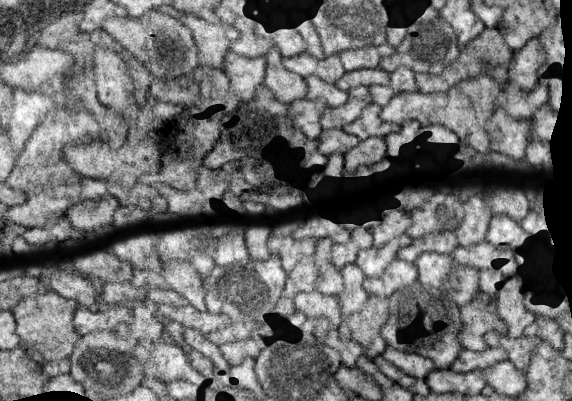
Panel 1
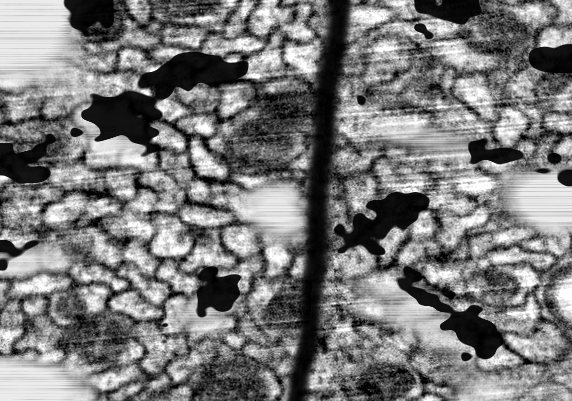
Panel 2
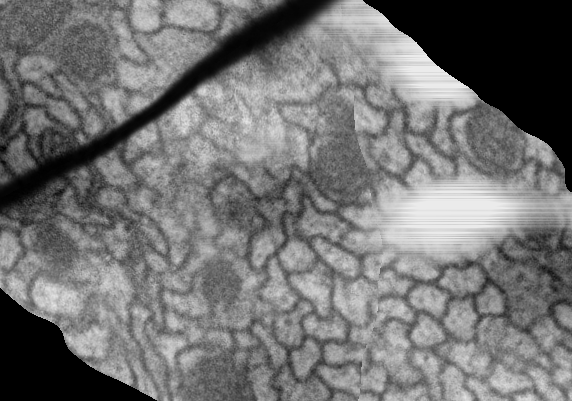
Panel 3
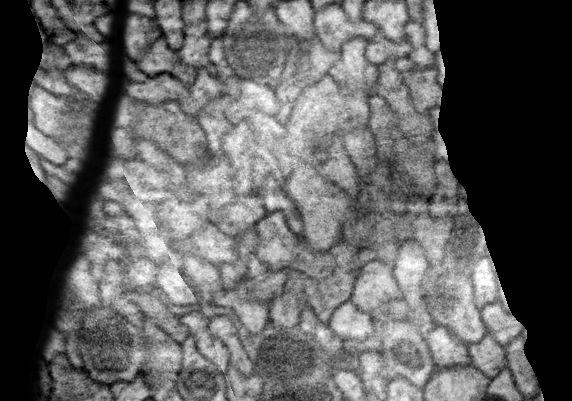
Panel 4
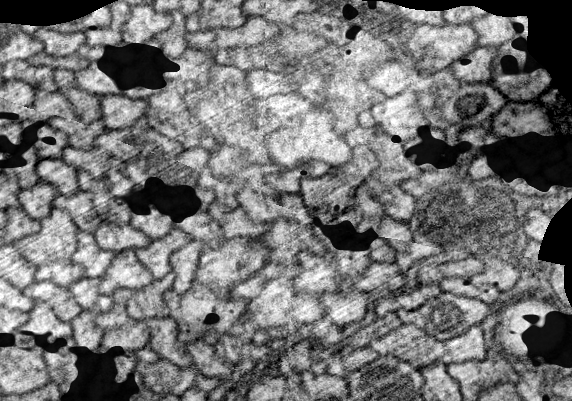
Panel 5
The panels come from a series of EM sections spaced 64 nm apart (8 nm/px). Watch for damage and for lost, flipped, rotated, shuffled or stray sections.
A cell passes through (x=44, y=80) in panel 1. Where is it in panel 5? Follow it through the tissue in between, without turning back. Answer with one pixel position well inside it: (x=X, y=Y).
(x=391, y=79)

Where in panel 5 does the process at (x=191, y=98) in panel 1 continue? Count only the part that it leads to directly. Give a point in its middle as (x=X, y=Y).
(x=265, y=84)

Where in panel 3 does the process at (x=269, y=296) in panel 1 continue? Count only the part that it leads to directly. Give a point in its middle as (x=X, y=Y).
(x=225, y=277)

